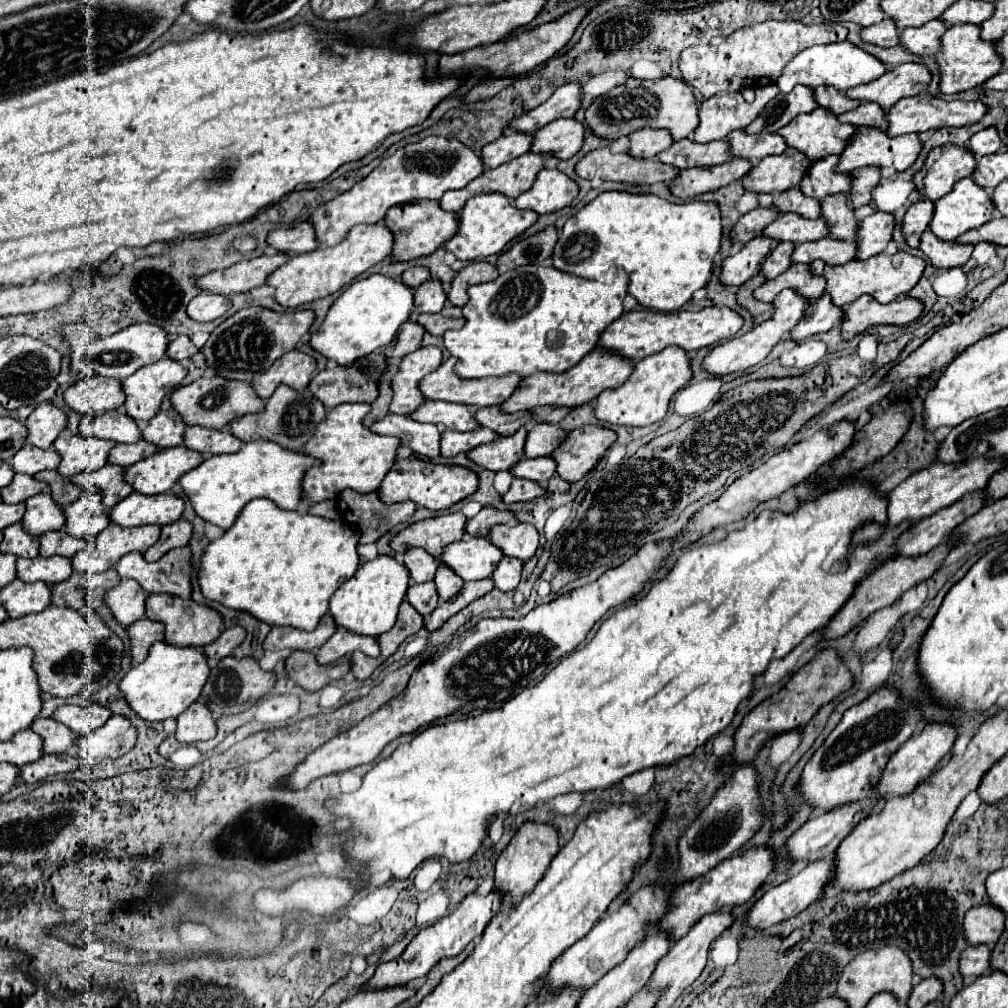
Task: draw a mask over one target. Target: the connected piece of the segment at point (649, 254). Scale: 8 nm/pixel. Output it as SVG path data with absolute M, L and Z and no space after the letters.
M604 191L576 215L572 215L554 247L554 267L584 279L596 279L610 267L622 267L630 275L628 293L644 307L658 311L678 311L694 291L708 285L712 277L714 257L720 251L722 213L716 201L670 203L658 195L636 195L628 191Z

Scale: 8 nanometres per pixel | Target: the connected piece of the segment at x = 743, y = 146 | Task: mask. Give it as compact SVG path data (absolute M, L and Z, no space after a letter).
M744 129L732 131L730 137L730 155L750 159L758 163L766 155L778 155L786 149L786 141L778 133L762 133L762 135L746 135Z

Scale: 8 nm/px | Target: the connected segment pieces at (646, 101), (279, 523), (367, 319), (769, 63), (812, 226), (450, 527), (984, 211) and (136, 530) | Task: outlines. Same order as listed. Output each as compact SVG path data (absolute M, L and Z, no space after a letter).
M630 77L624 85L618 85L604 97L598 97L588 107L586 125L604 139L618 139L622 135L630 135L632 131L652 127L668 129L674 141L680 141L692 137L694 127L698 127L698 103L692 95L692 89L680 79L664 77L656 81L640 81Z
M254 499L242 509L236 523L220 539L206 547L198 581L204 597L212 601L248 611L268 625L290 625L304 631L314 631L322 615L328 611L332 593L354 575L360 561L356 547L358 531L354 531L350 523L330 521L300 511L282 511L270 499Z
M368 275L352 283L330 307L322 327L310 337L310 345L328 359L336 359L338 365L350 365L358 357L364 357L376 349L394 341L398 327L410 319L414 309L414 289L406 283L390 279L386 275Z
M764 21L764 23L756 23L750 27L744 27L732 35L728 35L726 39L722 39L720 43L706 43L706 45L698 45L698 47L688 47L686 51L682 51L680 55L680 71L682 71L682 79L696 87L706 99L720 93L720 91L740 91L742 87L752 87L752 81L776 81L778 75L782 73L782 67L786 67L786 63L790 63L790 59L794 59L794 55L798 55L798 51L804 51L808 47L814 45L822 45L822 43L836 43L836 41L844 41L848 35L848 29L842 27L840 23L820 23L820 25L802 25L800 21Z
M780 215L774 223L770 223L762 235L772 237L776 241L792 241L806 243L816 241L828 235L826 219L802 219L802 215Z
M462 511L424 519L424 521L412 523L406 529L402 529L390 541L390 547L398 555L404 555L412 547L422 547L430 555L436 557L436 555L442 555L444 547L448 547L450 543L460 541L464 537L466 523L468 523L468 517Z
M964 177L954 185L954 191L944 195L942 199L936 201L934 207L934 219L930 223L930 229L934 235L938 235L944 241L954 241L968 229L976 229L984 223L988 223L994 217L994 201L988 197L988 191L984 187L978 187L972 177Z
M110 523L102 533L96 537L94 553L82 559L82 551L72 557L72 565L78 573L102 573L118 563L130 551L146 551L158 541L160 527L146 525L146 527L118 527Z

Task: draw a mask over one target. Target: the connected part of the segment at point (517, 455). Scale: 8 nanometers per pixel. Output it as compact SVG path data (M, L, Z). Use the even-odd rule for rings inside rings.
M522 427L510 437L500 437L494 443L480 445L468 453L468 457L484 469L490 471L504 471L514 467L524 457L524 443L528 431Z

